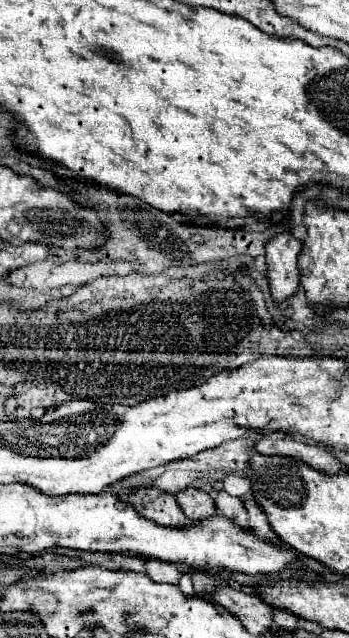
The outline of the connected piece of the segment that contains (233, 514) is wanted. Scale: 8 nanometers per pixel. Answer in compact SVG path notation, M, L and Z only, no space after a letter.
M219 490L215 494L215 506L217 506L217 512L219 514L235 520L239 526L243 526L243 528L249 526L247 524L247 510L245 510L241 498L235 498L235 496L227 494L225 490Z

